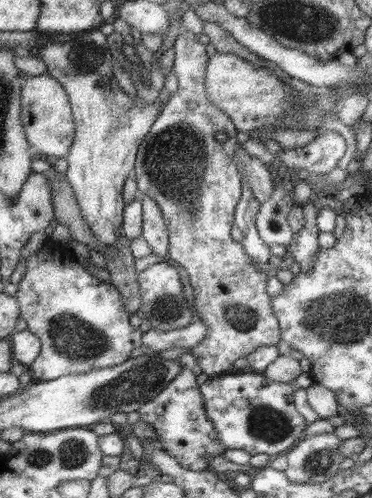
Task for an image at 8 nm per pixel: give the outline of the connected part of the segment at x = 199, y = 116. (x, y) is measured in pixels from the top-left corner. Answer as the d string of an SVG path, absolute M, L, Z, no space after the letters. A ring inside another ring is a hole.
M181 30L181 32L175 36L172 48L174 50L172 70L178 80L177 89L169 96L165 106L161 109L161 111L159 111L157 117L155 117L155 121L153 121L150 131L139 143L138 151L135 156L135 164L133 164L133 176L136 182L137 198L147 195L149 198L153 199L157 205L159 205L161 217L163 217L163 222L165 222L168 229L167 256L169 256L169 262L175 266L180 265L183 269L185 269L185 271L187 271L187 275L189 275L189 283L194 291L194 299L192 300L191 305L195 311L195 318L205 321L205 325L207 325L207 332L205 332L205 336L203 336L203 338L201 338L201 340L199 340L199 342L197 342L197 344L195 344L189 352L193 355L202 373L211 378L212 376L222 375L231 365L233 365L233 361L237 360L237 358L241 358L241 356L246 357L250 352L253 352L261 346L273 346L277 344L280 339L280 328L278 327L278 320L271 311L270 297L266 292L266 281L268 280L267 274L259 272L259 270L255 268L255 265L257 264L254 261L251 261L251 258L245 254L240 242L234 242L230 238L230 230L234 225L234 208L241 194L241 179L239 179L240 174L236 168L235 162L233 162L233 153L235 153L235 149L237 149L239 142L237 142L237 139L235 138L237 130L233 126L230 118L223 114L219 108L213 106L213 104L209 102L209 98L207 98L207 90L205 90L205 65L207 65L207 59L209 58L205 53L205 46L203 44L199 44L198 36L193 34L193 32L189 32L189 30ZM215 132L223 132L223 134L227 136L225 141L217 142L217 140L215 140Z

